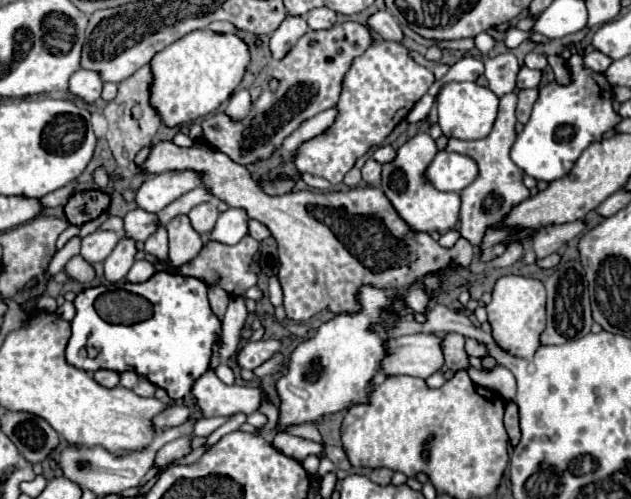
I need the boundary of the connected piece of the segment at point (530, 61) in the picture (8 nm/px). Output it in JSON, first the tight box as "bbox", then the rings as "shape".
{"bbox":[525,53,547,69],"shape":[[[527,53],[525,55],[525,65],[529,69],[545,69],[547,67],[547,57],[545,55],[537,55],[537,53]]]}

